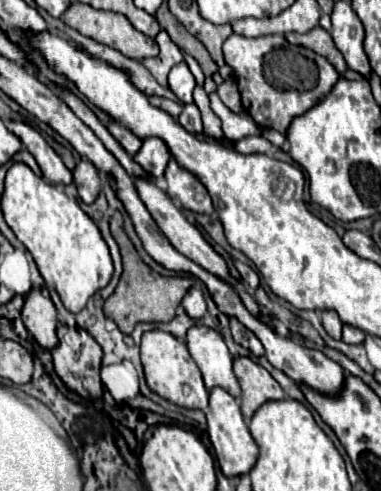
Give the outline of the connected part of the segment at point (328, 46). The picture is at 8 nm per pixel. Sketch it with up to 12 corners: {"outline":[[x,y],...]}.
{"outline":[[316,26],[306,34],[288,32],[290,44],[324,56],[340,74],[346,70],[332,36]]}

